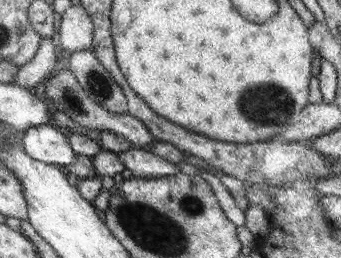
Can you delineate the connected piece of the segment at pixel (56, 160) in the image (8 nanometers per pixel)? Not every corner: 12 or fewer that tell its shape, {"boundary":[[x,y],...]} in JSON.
{"boundary":[[53,122],[26,129],[29,158],[69,166],[69,138]]}

